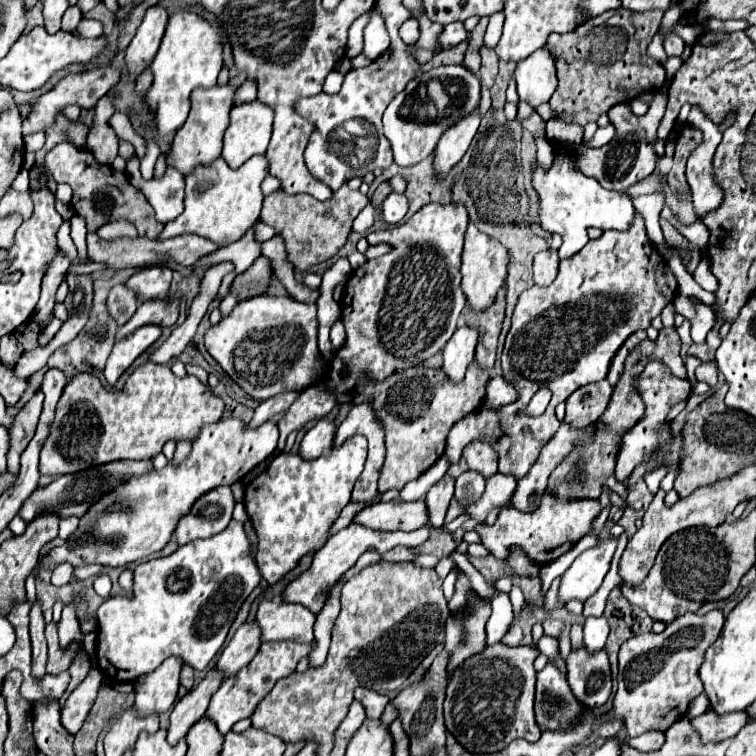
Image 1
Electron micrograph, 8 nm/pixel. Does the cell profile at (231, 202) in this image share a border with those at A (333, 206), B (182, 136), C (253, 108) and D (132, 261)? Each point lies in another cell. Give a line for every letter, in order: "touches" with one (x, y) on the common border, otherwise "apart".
A: touches (261, 207)
B: touches (202, 165)
C: touches (242, 163)
D: touches (192, 233)

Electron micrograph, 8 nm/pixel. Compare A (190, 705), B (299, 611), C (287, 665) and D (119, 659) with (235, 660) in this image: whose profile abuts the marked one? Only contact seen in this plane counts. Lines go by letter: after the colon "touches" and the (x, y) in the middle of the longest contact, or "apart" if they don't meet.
A: touches (218, 671)
B: touches (259, 629)
C: touches (245, 665)
D: touches (217, 655)

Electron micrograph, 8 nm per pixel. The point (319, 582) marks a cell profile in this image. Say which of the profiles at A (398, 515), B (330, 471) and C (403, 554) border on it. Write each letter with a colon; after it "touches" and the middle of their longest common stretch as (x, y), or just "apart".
A: touches (387, 530)
B: touches (322, 545)
C: touches (397, 546)

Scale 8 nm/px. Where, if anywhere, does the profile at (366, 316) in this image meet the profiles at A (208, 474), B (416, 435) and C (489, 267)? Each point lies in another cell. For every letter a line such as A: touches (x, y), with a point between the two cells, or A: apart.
A: touches (278, 436)
B: touches (387, 376)
C: touches (460, 265)

